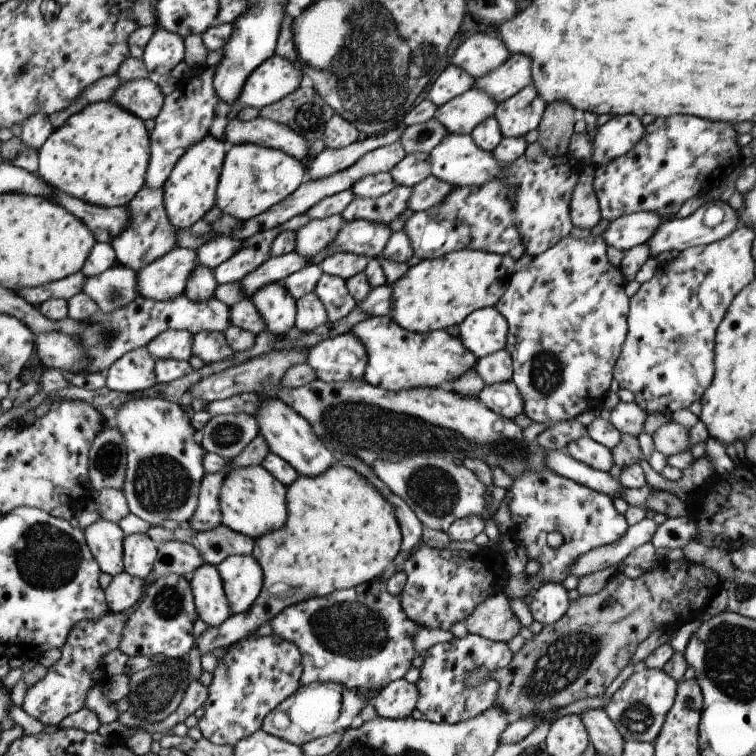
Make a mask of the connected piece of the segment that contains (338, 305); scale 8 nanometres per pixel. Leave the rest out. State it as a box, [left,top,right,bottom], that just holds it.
[313,273,356,322]

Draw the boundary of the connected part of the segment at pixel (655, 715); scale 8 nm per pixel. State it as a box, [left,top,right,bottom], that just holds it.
[604,666,676,743]

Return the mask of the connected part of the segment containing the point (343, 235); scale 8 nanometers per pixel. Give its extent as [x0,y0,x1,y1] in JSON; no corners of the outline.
[308,220,391,264]

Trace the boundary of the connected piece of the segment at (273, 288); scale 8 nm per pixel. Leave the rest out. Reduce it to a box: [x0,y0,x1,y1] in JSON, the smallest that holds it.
[249,283,296,334]

